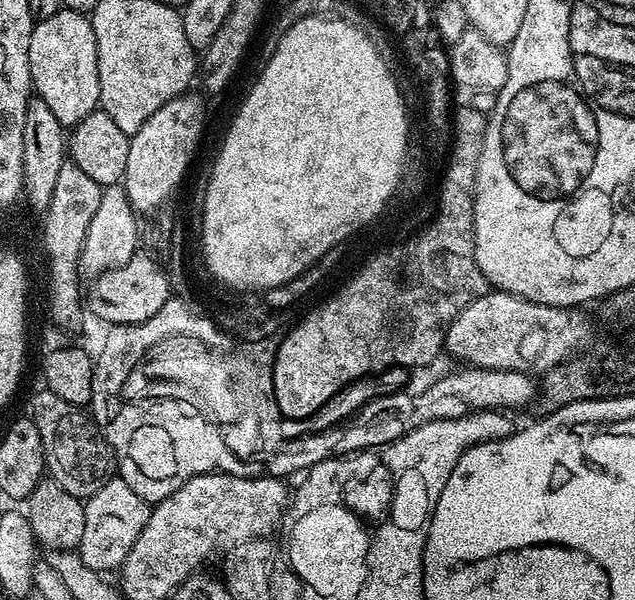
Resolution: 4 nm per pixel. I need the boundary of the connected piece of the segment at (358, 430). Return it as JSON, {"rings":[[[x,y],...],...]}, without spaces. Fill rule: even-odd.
{"rings":[[[474,365],[464,368],[464,371],[451,371],[433,380],[431,387],[424,391],[404,389],[392,395],[377,397],[342,423],[323,431],[308,430],[307,435],[299,435],[281,444],[271,455],[271,478],[287,481],[290,475],[302,476],[319,461],[342,461],[346,455],[356,455],[358,451],[370,452],[373,447],[389,445],[402,435],[413,433],[413,429],[421,429],[421,425],[429,425],[433,421],[463,419],[477,411],[508,413],[518,407],[529,406],[534,399],[536,402],[537,383],[531,380],[534,378],[528,372],[485,369]],[[318,443],[319,451],[315,448]]]}

